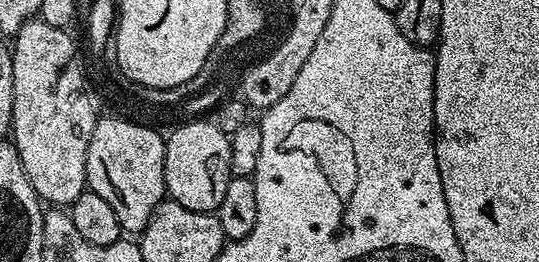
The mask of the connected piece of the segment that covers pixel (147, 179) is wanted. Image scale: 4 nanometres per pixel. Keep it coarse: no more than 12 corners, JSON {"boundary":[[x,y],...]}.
{"boundary":[[120,121],[88,138],[87,188],[125,234],[165,200],[160,141]]}

